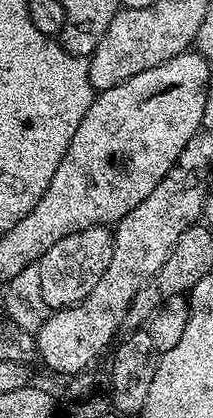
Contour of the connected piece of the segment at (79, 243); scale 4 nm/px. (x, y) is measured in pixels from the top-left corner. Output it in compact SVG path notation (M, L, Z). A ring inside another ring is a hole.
M96 226L95 228L83 228L83 232L71 232L71 236L63 236L52 248L36 263L40 275L40 287L43 300L49 306L50 311L62 310L68 306L78 306L99 284L99 276L109 266L113 255L113 236L110 227Z

